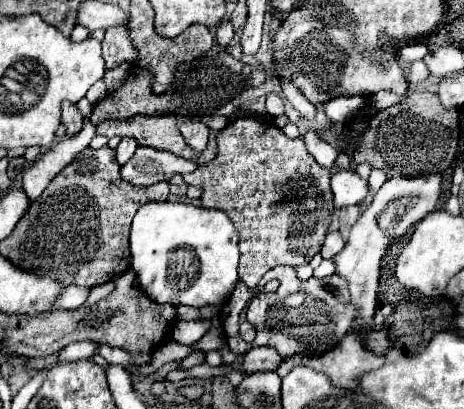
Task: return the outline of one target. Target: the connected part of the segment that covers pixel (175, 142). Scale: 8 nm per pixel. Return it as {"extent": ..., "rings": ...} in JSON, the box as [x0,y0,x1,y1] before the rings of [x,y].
{"extent":[97,114,229,164],"rings":[[[218,114],[201,117],[200,120],[207,124],[211,130],[211,138],[209,138],[207,148],[205,148],[203,152],[197,152],[197,150],[193,150],[193,148],[185,142],[185,138],[181,136],[181,132],[179,132],[179,128],[177,128],[177,119],[175,115],[167,115],[133,116],[133,120],[105,120],[105,122],[97,124],[97,134],[103,134],[103,136],[107,136],[107,138],[111,138],[111,136],[131,136],[131,138],[135,138],[135,140],[139,142],[139,146],[149,146],[149,148],[155,148],[155,150],[169,150],[169,152],[173,152],[175,156],[187,158],[187,160],[191,160],[191,162],[195,162],[195,164],[207,164],[207,162],[211,162],[211,160],[215,158],[215,154],[217,154],[215,136],[217,136],[217,132],[219,132],[221,128],[227,126],[229,120],[227,120],[225,116]]]}

